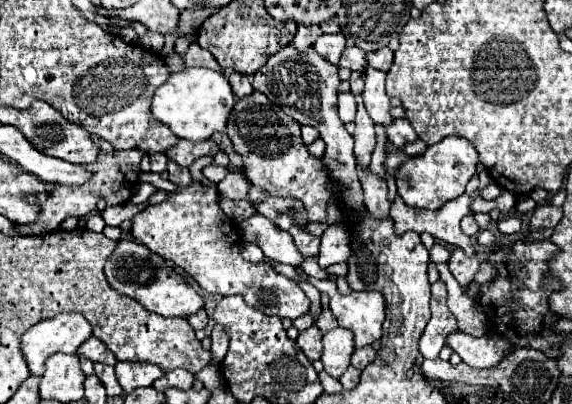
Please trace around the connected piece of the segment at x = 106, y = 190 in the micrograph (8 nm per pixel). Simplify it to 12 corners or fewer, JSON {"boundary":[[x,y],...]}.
{"boundary":[[139,149],[99,153],[79,187],[55,185],[19,235],[57,231],[99,199],[127,203],[139,185]]}

